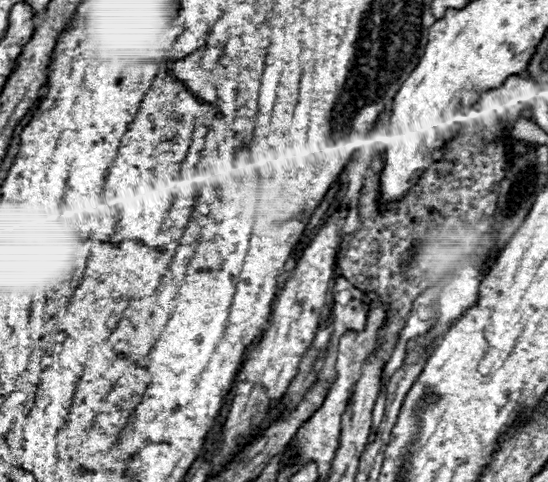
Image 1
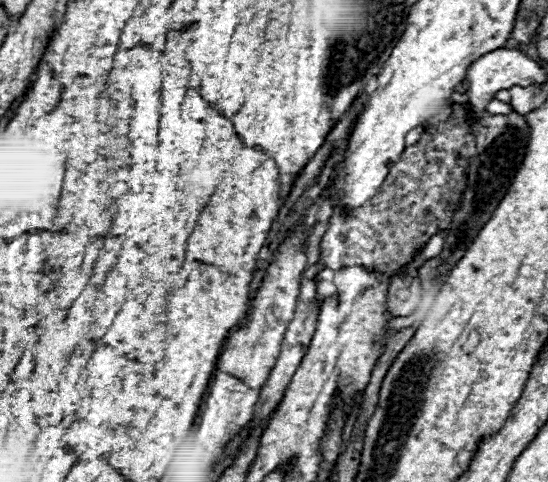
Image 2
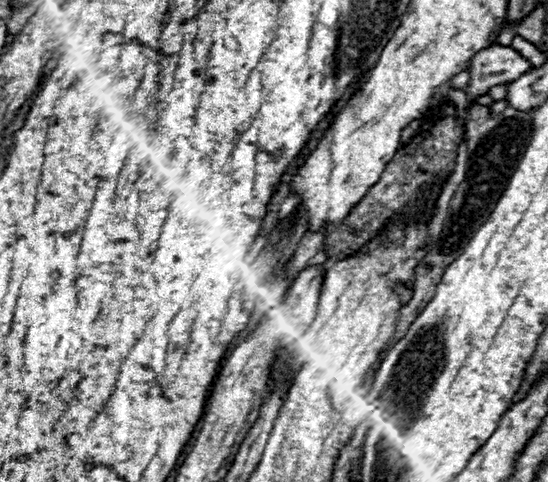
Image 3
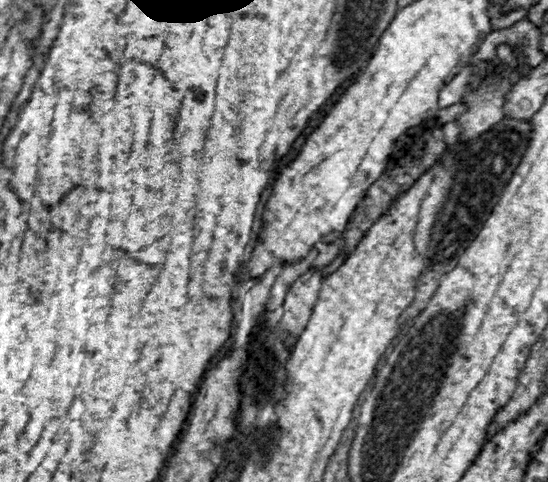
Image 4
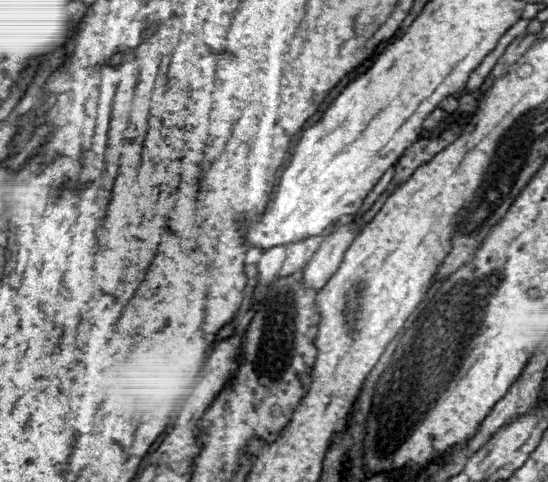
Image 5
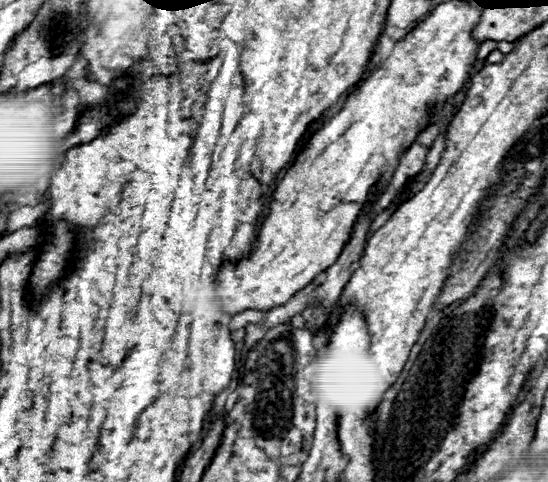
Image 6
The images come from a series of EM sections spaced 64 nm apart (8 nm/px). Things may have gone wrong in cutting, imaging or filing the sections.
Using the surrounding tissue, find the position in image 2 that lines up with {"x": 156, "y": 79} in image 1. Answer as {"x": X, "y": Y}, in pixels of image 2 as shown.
{"x": 140, "y": 65}

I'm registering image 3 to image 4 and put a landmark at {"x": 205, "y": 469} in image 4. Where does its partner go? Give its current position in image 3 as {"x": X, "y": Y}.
{"x": 218, "y": 463}

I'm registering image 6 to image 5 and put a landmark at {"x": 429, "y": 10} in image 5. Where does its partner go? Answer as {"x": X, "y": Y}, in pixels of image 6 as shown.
{"x": 395, "y": 53}

